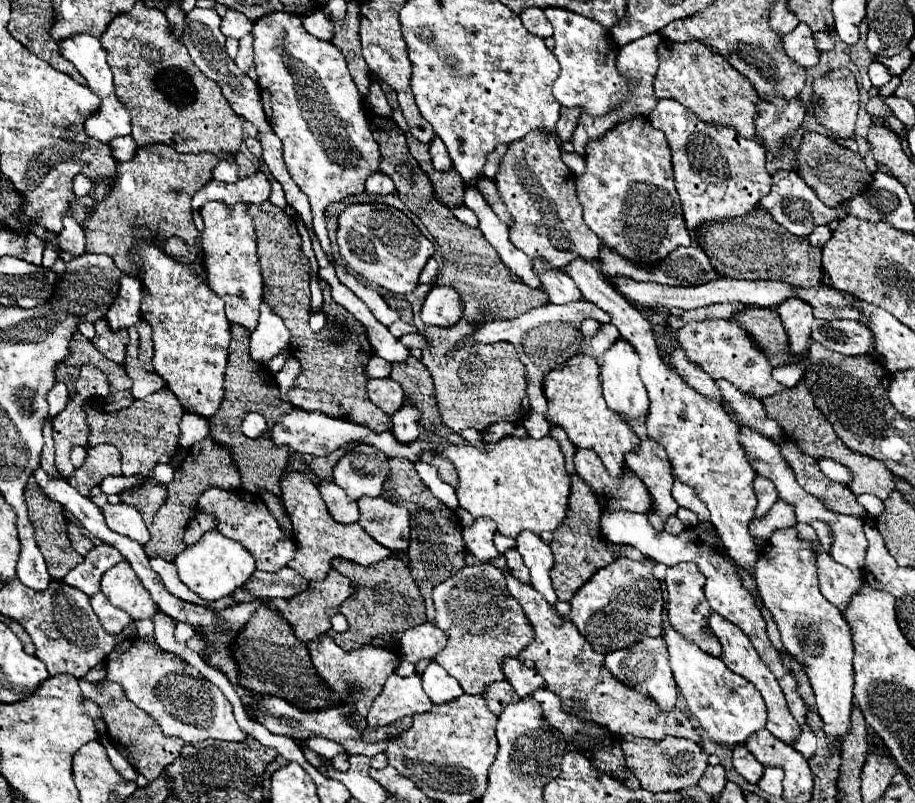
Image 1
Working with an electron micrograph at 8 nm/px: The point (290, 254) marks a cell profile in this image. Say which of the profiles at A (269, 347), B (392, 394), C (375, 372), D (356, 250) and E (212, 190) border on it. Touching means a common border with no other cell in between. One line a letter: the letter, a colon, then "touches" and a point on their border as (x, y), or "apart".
A: touches (282, 320)
B: touches (373, 402)
C: touches (365, 366)
D: apart
E: touches (257, 202)

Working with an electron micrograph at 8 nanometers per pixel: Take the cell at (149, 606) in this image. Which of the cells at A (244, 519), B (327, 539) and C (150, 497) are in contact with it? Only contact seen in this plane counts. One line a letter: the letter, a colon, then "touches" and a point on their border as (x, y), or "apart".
A: apart
B: apart
C: apart

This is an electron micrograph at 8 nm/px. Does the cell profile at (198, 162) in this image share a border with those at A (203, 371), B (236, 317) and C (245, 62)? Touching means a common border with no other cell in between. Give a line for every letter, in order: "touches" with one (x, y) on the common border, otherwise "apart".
A: touches (135, 257)
B: touches (202, 263)
C: apart

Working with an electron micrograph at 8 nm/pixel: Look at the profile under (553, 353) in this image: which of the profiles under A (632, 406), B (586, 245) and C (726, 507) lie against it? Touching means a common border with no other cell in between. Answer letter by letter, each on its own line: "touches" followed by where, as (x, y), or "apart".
A: apart
B: apart
C: touches (599, 306)

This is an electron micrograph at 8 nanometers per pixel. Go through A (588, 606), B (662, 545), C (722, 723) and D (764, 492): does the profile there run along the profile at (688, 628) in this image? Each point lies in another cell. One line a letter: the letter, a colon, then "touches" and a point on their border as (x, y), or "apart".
A: touches (665, 603)
B: touches (701, 573)
C: touches (692, 643)
D: apart

